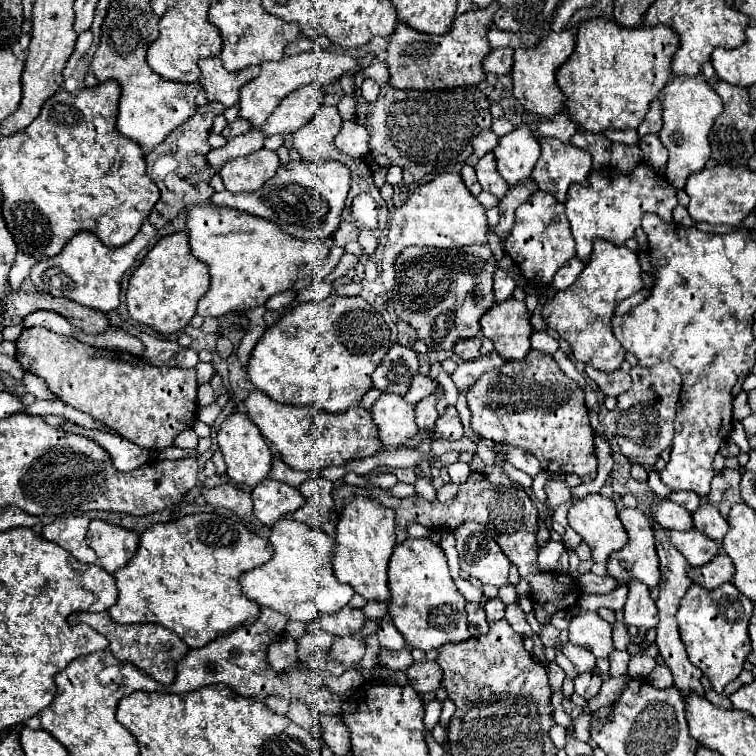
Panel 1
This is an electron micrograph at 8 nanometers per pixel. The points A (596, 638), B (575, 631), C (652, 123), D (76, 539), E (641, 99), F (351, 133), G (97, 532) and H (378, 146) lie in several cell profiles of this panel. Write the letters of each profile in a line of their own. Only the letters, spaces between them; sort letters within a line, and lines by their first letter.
A B
C
D
E
F
G
H

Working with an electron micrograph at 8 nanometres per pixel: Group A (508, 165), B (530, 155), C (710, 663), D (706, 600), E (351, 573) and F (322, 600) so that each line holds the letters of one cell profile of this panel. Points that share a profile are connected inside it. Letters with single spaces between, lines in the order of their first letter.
A B
C D
E
F

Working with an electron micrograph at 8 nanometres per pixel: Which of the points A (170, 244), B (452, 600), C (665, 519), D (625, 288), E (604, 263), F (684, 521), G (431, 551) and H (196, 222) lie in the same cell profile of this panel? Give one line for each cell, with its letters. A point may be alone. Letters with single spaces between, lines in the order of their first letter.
A
B G
C F
D E
H

